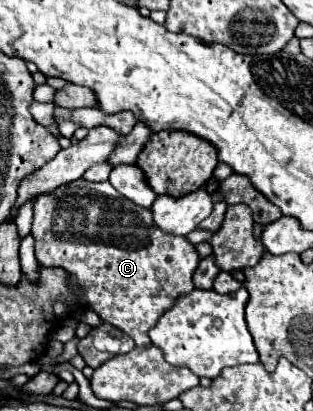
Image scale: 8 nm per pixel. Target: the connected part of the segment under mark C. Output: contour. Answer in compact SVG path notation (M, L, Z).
M80 178L56 188L52 194L38 196L34 202L32 236L38 266L66 270L70 274L68 284L78 286L74 292L76 300L84 308L94 310L104 322L110 322L128 334L136 346L148 346L148 330L182 294L194 290L192 274L200 262L194 246L186 238L162 234L162 230L154 226L150 210L122 198L110 182L94 184Z

